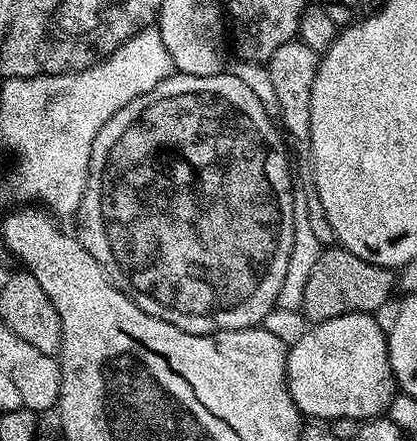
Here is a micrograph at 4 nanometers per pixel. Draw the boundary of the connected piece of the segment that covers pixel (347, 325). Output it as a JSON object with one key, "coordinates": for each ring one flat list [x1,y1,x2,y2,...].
{"coordinates":[[347,313,317,321,309,324,302,339,290,346,286,363,288,390,305,418,329,422,345,417,363,423,387,414,398,388,388,355,388,334,376,319,370,313]]}

